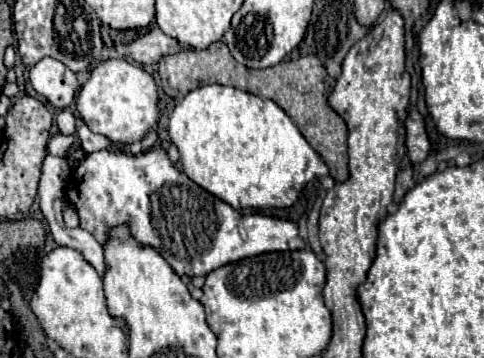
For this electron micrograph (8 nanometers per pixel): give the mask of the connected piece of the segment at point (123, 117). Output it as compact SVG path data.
M111 58L89 72L87 82L77 94L77 110L85 124L91 128L91 132L103 134L111 142L131 144L135 140L141 140L159 120L157 100L157 84L151 74L147 74L137 64L121 58Z

